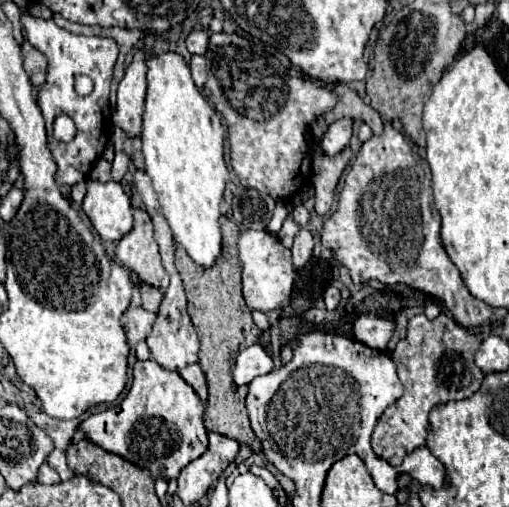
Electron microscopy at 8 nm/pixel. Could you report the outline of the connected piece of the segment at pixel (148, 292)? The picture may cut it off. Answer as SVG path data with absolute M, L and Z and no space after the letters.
M141 284L141 296L143 296L143 308L145 310L149 310L149 312L159 310L161 300L163 300L163 290L147 286L147 284Z

